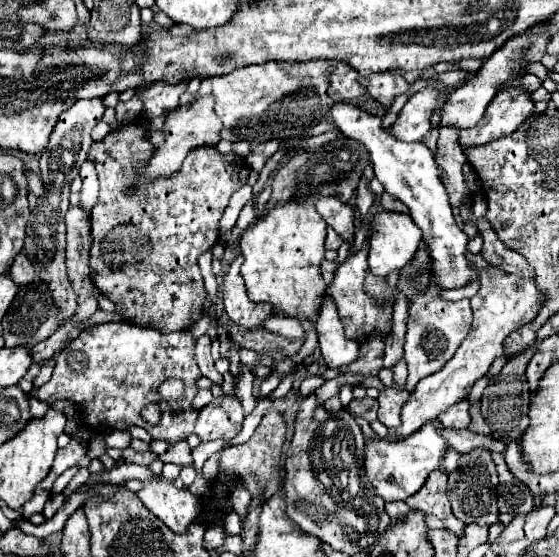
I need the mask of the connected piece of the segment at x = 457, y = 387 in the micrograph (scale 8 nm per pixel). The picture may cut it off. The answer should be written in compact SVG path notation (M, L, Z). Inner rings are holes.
M489 266L487 270L481 272L481 290L477 296L471 298L471 308L473 308L473 326L457 350L457 354L437 372L431 374L429 378L423 378L417 386L417 390L409 396L407 404L401 410L401 426L391 428L391 436L397 438L407 438L409 434L417 432L425 422L435 420L439 414L443 414L449 406L461 402L467 398L471 386L483 378L493 364L495 358L503 356L503 342L505 338L517 330L517 326L523 326L531 322L537 316L537 310L543 304L543 296L537 290L537 284L533 280L525 280L513 274L505 274L503 270Z

